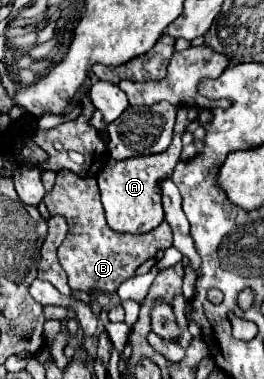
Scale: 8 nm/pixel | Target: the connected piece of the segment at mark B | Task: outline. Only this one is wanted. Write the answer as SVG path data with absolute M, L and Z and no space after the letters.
M60 170L52 192L44 196L44 204L48 206L50 214L58 214L68 220L68 234L58 248L58 260L60 266L66 270L70 288L74 292L112 294L124 280L136 276L136 270L146 260L154 258L158 250L166 250L168 246L172 246L172 232L168 222L162 222L146 234L114 232L106 224L98 184L92 176L80 178L78 174L72 174L72 170Z

